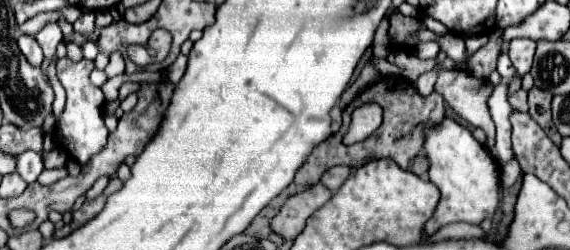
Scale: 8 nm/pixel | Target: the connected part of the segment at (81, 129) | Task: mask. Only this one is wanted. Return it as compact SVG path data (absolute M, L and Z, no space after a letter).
M69 59L57 61L57 77L67 91L67 105L57 123L57 131L63 135L63 141L67 143L65 147L75 161L89 161L95 153L103 151L109 137L109 131L103 123L103 103L105 103L103 91L89 81L89 73L93 71L93 67L95 67L93 61L87 59L79 63L73 63Z

